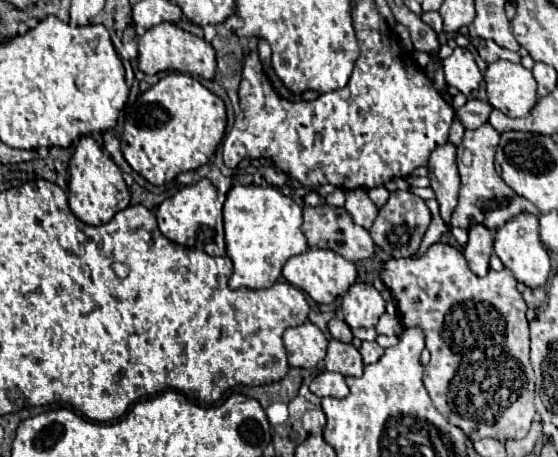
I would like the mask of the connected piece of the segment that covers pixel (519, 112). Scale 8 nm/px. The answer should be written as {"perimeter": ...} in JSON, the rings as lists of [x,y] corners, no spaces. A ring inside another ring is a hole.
{"perimeter":[[[495,61],[483,73],[489,103],[509,117],[527,117],[537,103],[537,81],[521,63]]]}

